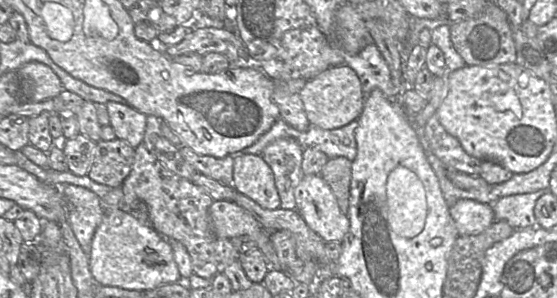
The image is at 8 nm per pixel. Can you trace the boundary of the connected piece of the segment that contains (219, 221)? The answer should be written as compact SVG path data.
M214 200L209 213L217 238L251 236L257 241L257 249L266 258L269 270L281 271L281 264L270 241L269 231L265 230L249 212L231 200Z

